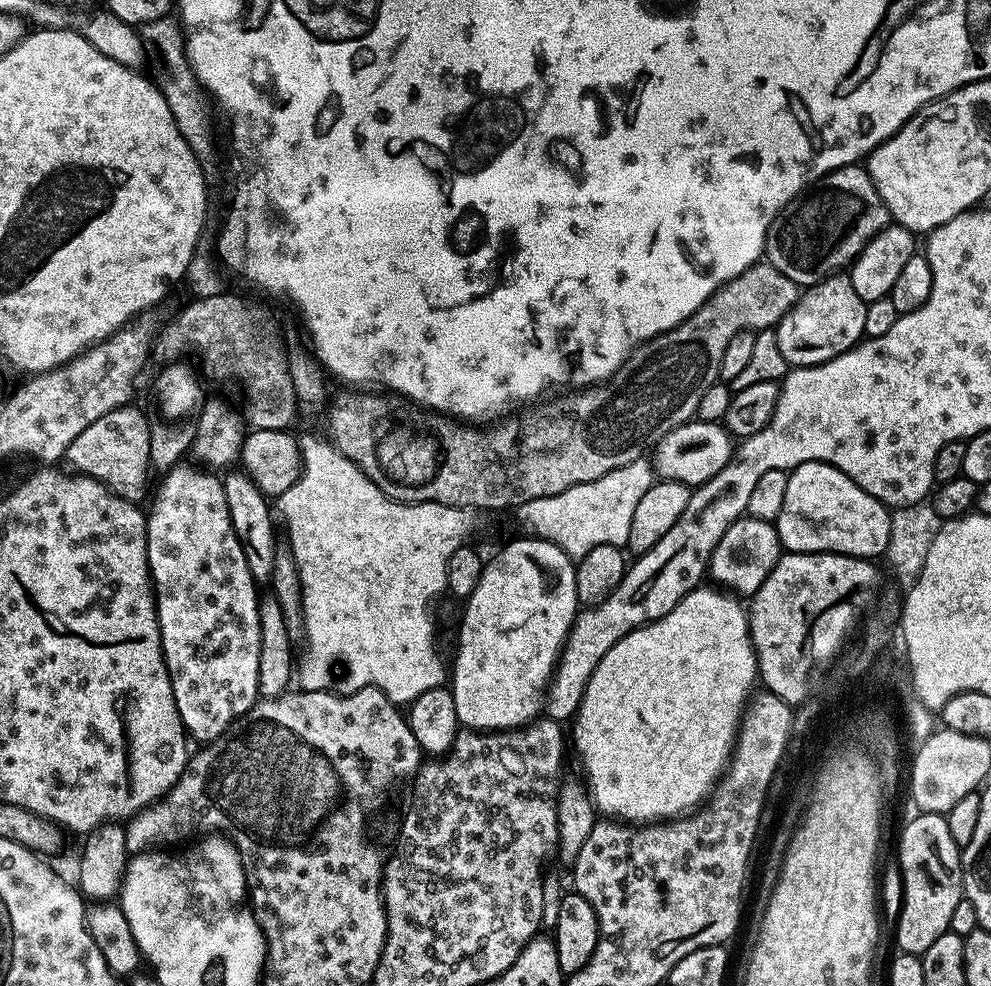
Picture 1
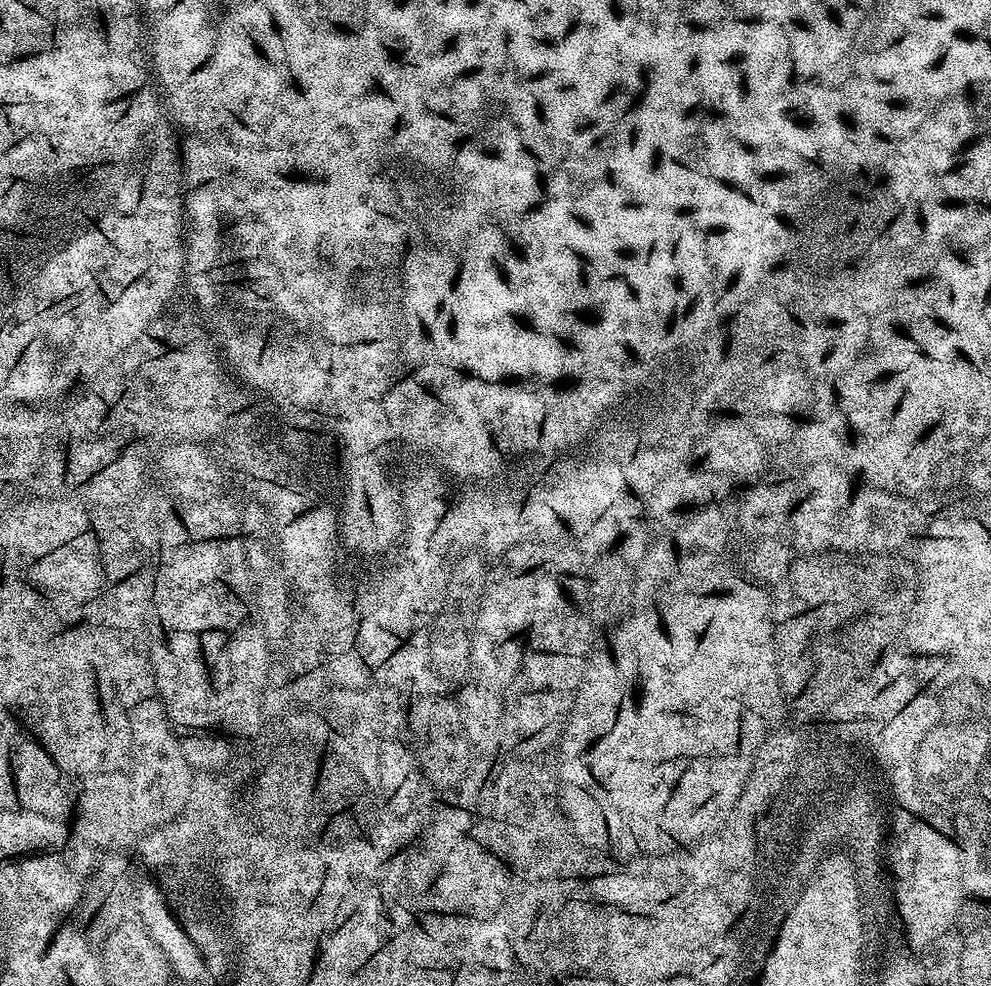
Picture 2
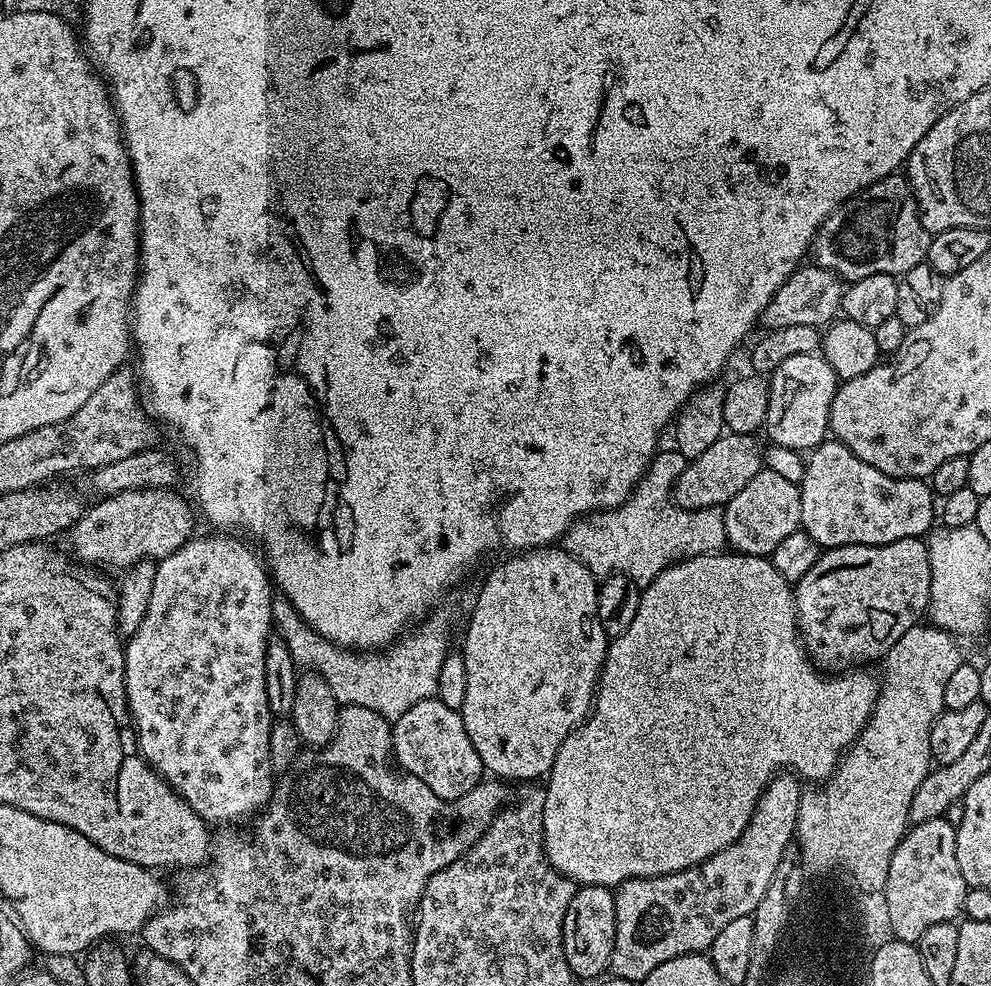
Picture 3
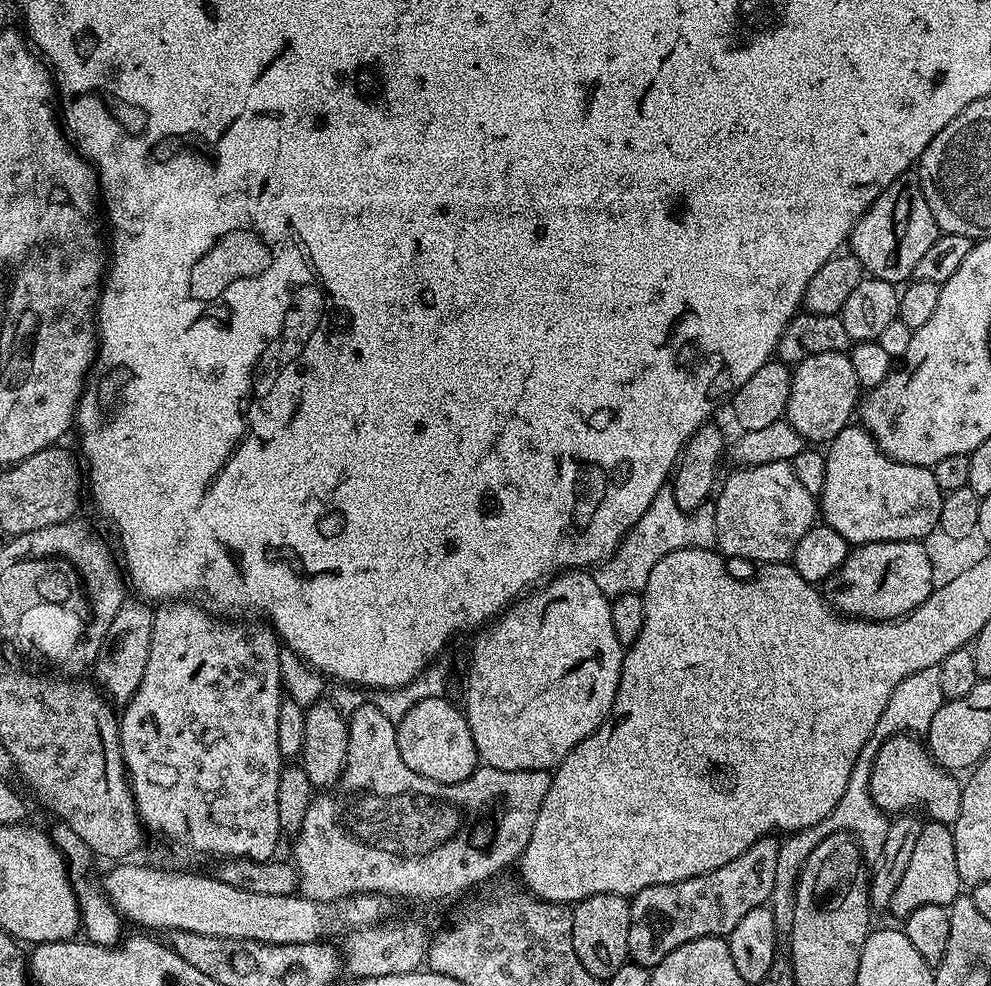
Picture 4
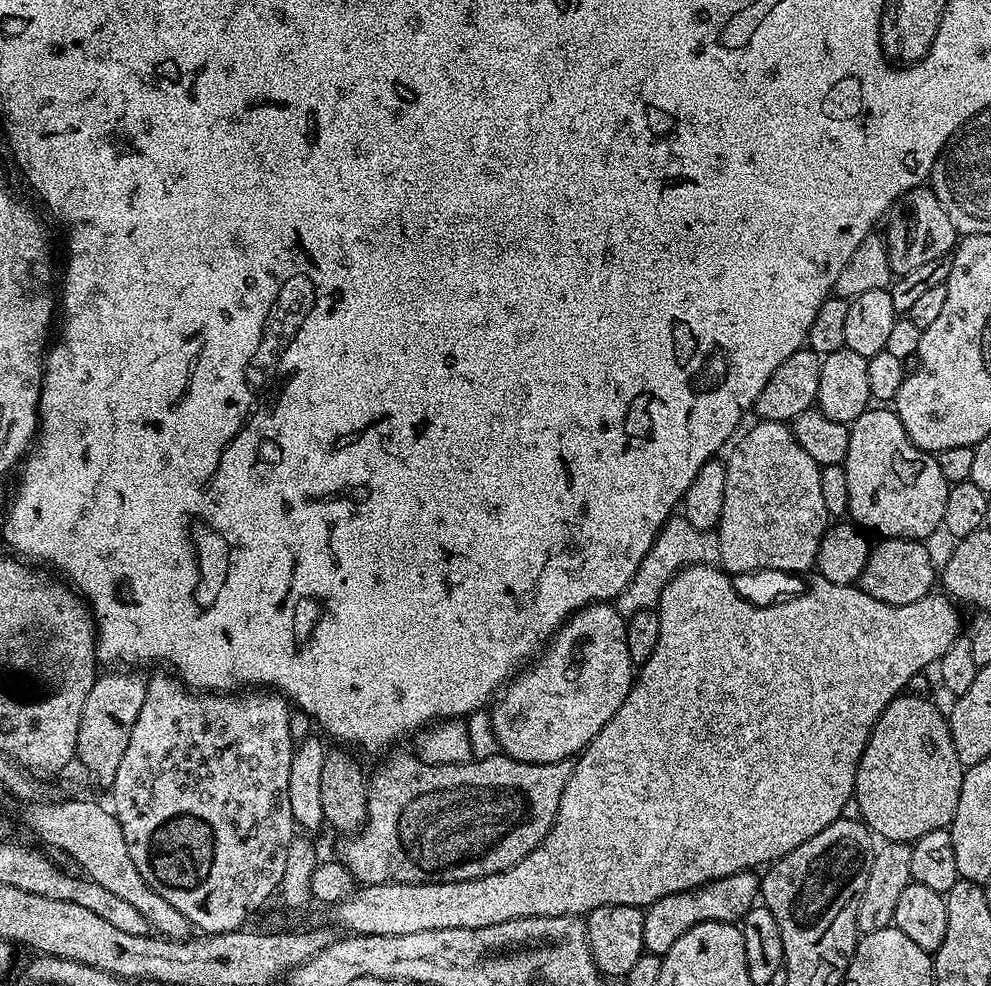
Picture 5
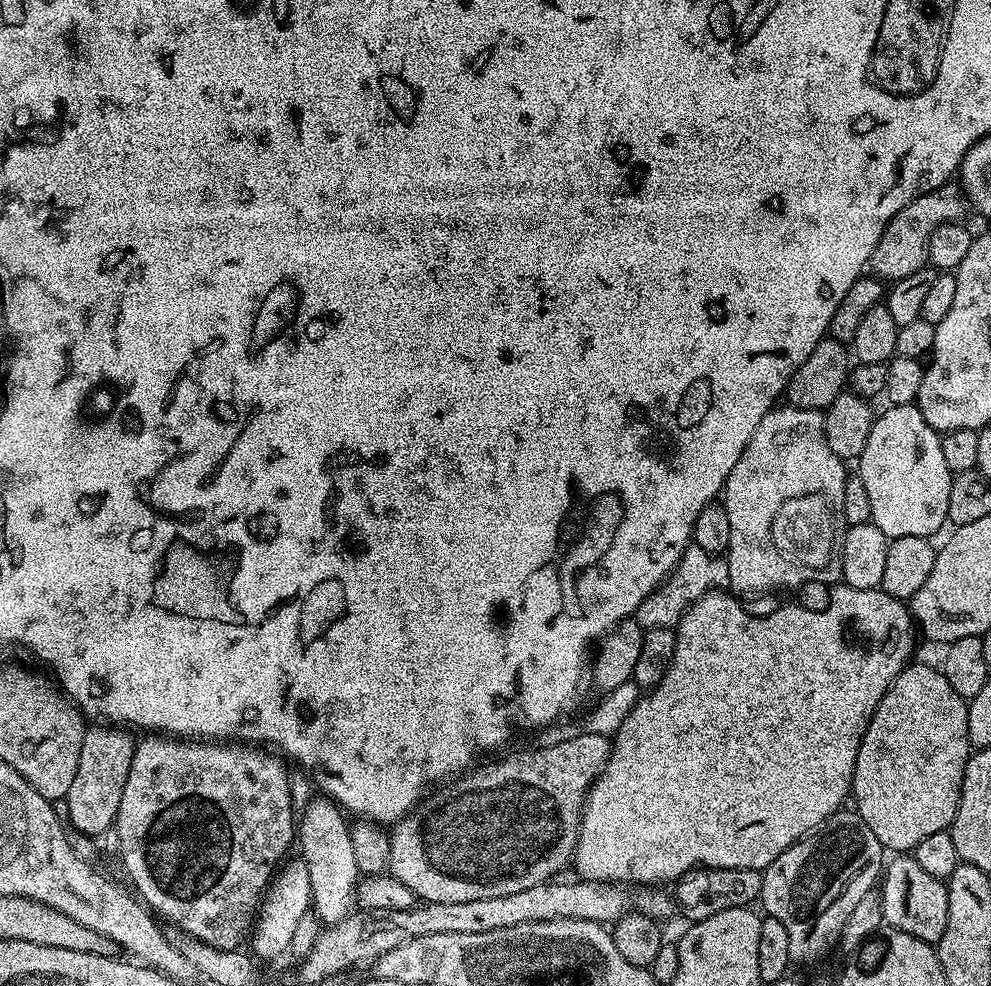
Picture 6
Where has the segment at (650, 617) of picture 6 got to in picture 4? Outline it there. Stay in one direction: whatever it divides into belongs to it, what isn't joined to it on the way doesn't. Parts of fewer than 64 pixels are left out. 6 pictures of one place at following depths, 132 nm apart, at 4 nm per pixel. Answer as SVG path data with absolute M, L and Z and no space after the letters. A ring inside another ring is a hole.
M666 486L654 498L650 510L638 518L635 526L620 541L619 548L609 560L595 569L598 590L609 598L622 594L643 593L646 582L650 582L650 570L674 550L683 548L712 548L716 544L716 506L709 502L698 510L684 512L674 500L671 487Z

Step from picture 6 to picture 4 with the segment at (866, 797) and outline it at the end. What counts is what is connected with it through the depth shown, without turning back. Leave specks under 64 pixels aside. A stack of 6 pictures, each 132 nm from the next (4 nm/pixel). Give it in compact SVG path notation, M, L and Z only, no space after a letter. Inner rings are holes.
M901 734L891 736L885 741L878 750L870 770L869 794L884 813L896 814L901 809L919 810L929 821L951 826L956 823L958 810L962 806L960 793L962 784L959 779L956 781L957 777L953 773L946 768L941 768L927 751L920 750L920 753L909 762L908 769L900 780L900 748L912 748L916 740L915 735ZM900 804L904 808L900 808Z

